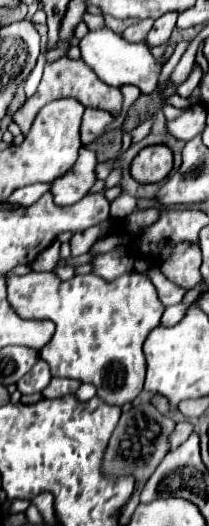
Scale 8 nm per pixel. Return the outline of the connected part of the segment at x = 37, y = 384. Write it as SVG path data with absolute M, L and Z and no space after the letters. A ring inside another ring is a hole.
M39 360L33 370L29 374L25 374L19 382L17 382L17 390L21 394L33 394L33 392L43 392L43 388L49 384L51 380L51 372L49 372L49 364L45 364L43 360Z

